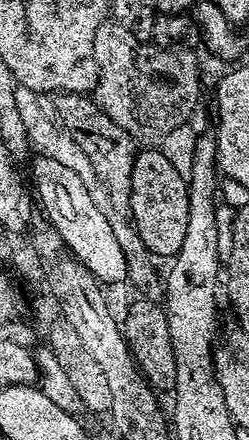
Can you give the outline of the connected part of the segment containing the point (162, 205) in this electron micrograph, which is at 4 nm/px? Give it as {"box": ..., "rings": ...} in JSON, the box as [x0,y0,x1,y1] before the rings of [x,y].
{"box":[129,147,189,258],"rings":[[[148,147],[136,155],[129,216],[141,242],[145,242],[147,249],[156,257],[171,258],[177,250],[181,250],[189,218],[189,184],[184,176],[173,170],[169,158],[165,158],[158,147]]]}

